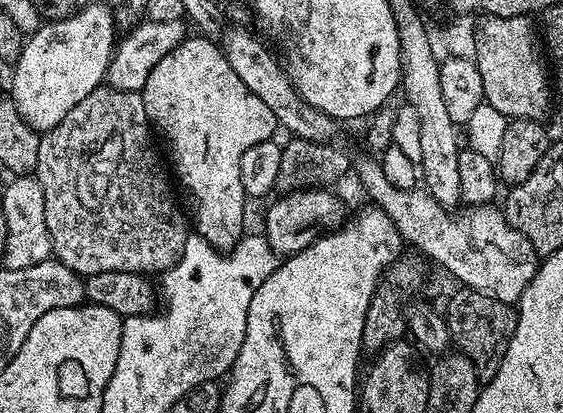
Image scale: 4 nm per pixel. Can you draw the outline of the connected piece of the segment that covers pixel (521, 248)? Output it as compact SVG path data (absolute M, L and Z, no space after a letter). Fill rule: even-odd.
M378 159L363 160L359 164L359 180L367 191L367 196L374 207L385 210L389 214L391 224L397 226L400 237L412 244L416 253L422 254L428 261L436 260L451 276L456 276L462 287L472 288L481 294L489 294L489 298L497 298L497 302L518 305L525 286L533 278L535 271L539 269L541 257L535 247L529 242L521 230L517 230L503 215L498 207L491 204L477 204L464 207L455 211L437 202L437 198L422 187L399 188L389 178L385 178L385 170Z

